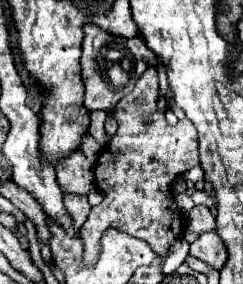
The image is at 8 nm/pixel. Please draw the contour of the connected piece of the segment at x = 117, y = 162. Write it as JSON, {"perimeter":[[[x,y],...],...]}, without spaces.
{"perimeter":[[[149,67],[135,83],[133,91],[125,95],[113,109],[113,117],[117,119],[119,129],[111,143],[101,151],[95,165],[97,189],[103,191],[105,199],[91,209],[87,221],[81,227],[81,237],[85,243],[85,265],[91,265],[97,259],[99,239],[109,227],[147,241],[161,257],[167,255],[171,241],[183,233],[185,217],[175,205],[169,187],[175,177],[199,165],[197,131],[187,119],[179,121],[177,125],[169,125],[165,115],[157,111],[155,103],[139,105],[139,101],[157,99],[157,69]]]}

